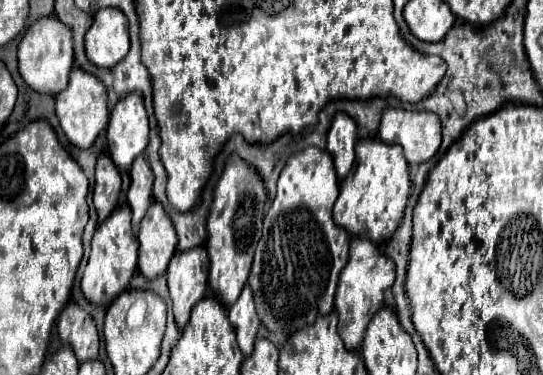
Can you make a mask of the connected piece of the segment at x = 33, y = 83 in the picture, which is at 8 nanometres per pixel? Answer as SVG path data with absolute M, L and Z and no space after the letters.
M56 17L38 19L24 35L18 47L18 69L22 79L38 93L56 95L68 85L68 73L74 65L74 49L72 35L66 25L62 25Z

